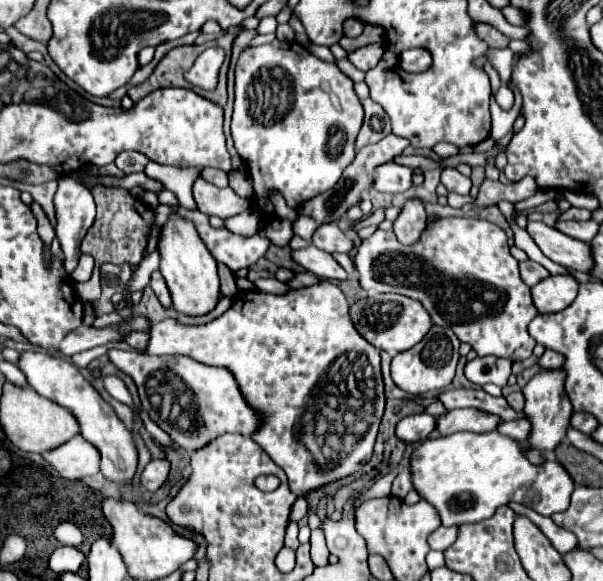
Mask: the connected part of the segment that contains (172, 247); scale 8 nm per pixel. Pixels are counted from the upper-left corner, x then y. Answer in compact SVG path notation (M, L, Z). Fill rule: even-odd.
M179 212L169 214L167 224L161 226L161 230L159 230L157 250L161 256L159 272L163 274L169 290L171 290L173 308L177 312L183 312L189 316L207 314L209 310L213 310L213 306L217 304L217 300L221 296L219 276L217 276L217 260L207 250L205 242L197 234L197 228L193 226L193 222L185 220Z

